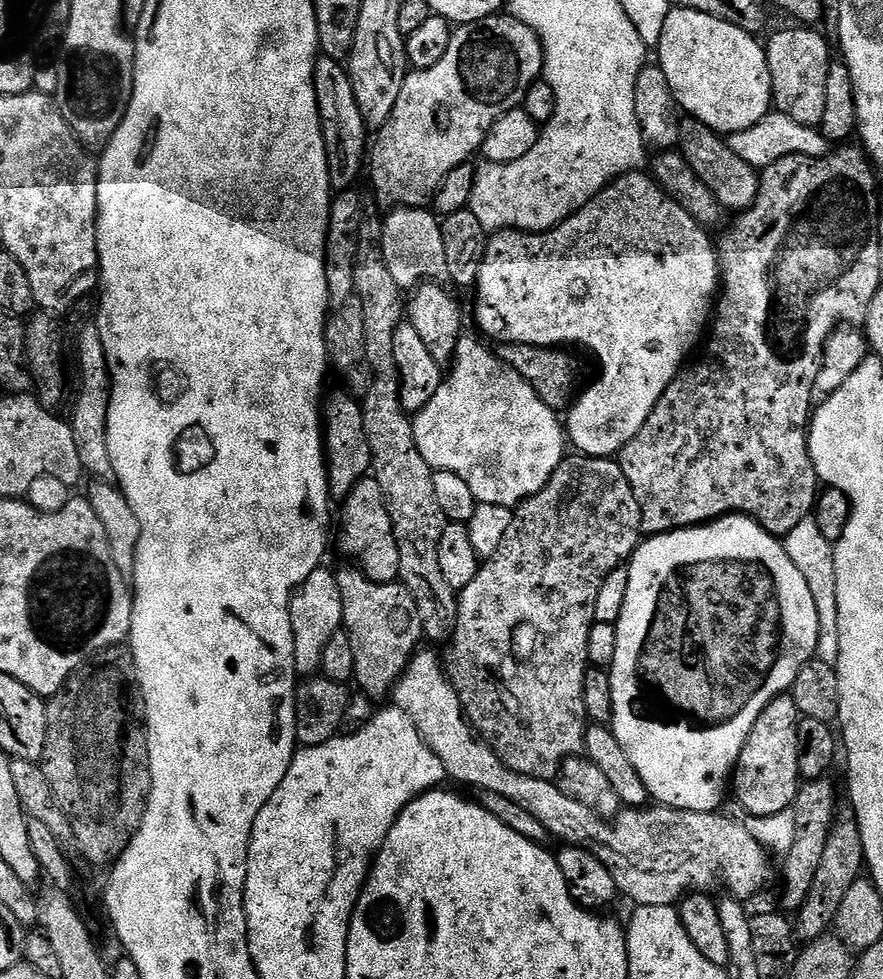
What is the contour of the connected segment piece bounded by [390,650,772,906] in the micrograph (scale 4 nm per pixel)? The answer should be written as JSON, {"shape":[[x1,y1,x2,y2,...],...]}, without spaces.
{"shape":[[425,650,417,651,416,655,412,657,411,662,408,664,406,671,400,675,400,681,396,683,396,687,392,689,390,693,390,700,395,707,402,710,402,714,406,714,406,718,410,718,410,722,414,722,414,730,418,730,418,734,426,742,426,746,430,746,430,750,434,750,434,754,438,754,438,758,442,758,442,766,445,773,449,777,452,776,460,784,469,784,470,787,476,788,480,792,493,792,494,794,502,794,502,798,510,798,513,802,518,802,518,806,523,806,529,814,534,814,534,818,538,818,538,822,542,822,542,826,546,826,549,837,555,838,556,836,568,846,583,846,598,857,600,861,610,870,610,874,614,874,614,882,617,889,621,893,624,892,633,901,633,905,639,906,645,904,646,906,666,906,667,904,675,905,677,902,684,899,686,894,691,894,697,890,712,890,716,884,716,879,719,878,726,887,729,888,731,895,735,899,741,902,748,902,751,896,756,896,764,887,768,884,768,879,772,876,772,864,770,859,770,853,768,849,764,848,758,843,758,841,752,837,750,830,746,830,746,826,739,819,731,820,728,816,720,816,719,811,714,812,695,812,694,810,682,810,681,808,666,808,663,806,645,806,641,809,638,808,624,808,619,812,616,817,609,823,607,820,601,820,586,806,582,806,582,802,574,802,574,798,570,798,563,790,560,789,559,783,551,780,539,780,538,778,530,778,529,776,519,776,517,772,512,772,504,765,504,763,498,758,498,754,494,754,494,750,489,744,485,744,476,734,475,728,468,723,468,718,464,714,464,707,462,702,458,698,458,694,454,690,454,686,448,681,448,673,442,667,442,660,435,656,432,652,424,652]]}

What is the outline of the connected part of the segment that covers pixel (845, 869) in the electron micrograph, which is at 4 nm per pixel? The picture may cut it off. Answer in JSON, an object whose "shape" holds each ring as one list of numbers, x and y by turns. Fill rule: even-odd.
{"shape":[[850,804,839,805,830,838,827,839,826,848,818,864,818,871,814,876,814,883,810,888,810,894,807,895,806,902,794,918,793,931,799,943,809,943,827,935,827,932,835,925,838,909,842,906,847,891,861,877,864,865,864,847,860,827,857,825,856,812]]}

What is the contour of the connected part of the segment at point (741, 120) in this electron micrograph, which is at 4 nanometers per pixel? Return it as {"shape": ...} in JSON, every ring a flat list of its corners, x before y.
{"shape":[[672,8,662,30,658,54,658,67,662,74,666,74,670,90,674,90,681,113,705,124,710,130,721,134,750,130,773,111,772,71,765,45,757,37,746,34,746,30,738,30,738,26,722,22,722,18,710,18,710,14,698,14,698,10]]}

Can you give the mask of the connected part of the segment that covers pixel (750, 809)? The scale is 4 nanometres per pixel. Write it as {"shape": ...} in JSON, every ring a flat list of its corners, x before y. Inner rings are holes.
{"shape":[[788,694,774,697,766,710,758,714,758,722,754,722,740,751,738,771,734,776,736,800,747,815,773,816,789,811,796,801,802,783,798,770,798,726,801,719,798,706]]}

